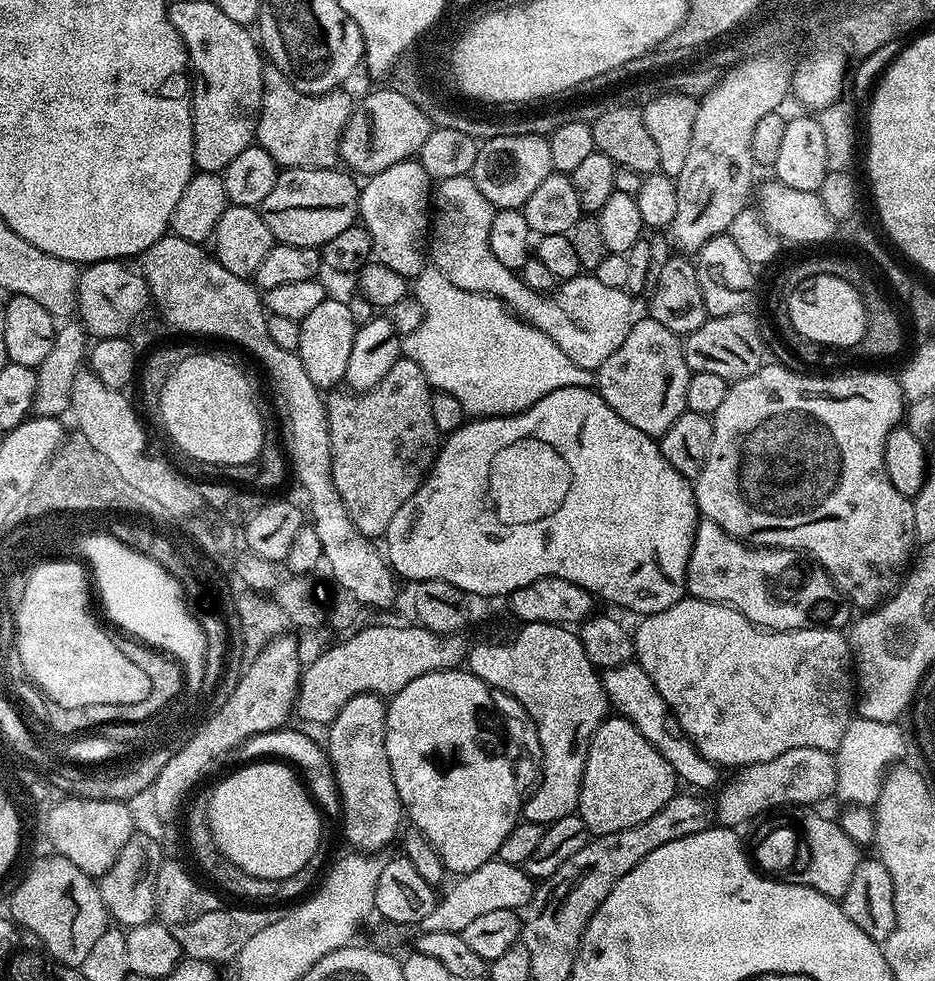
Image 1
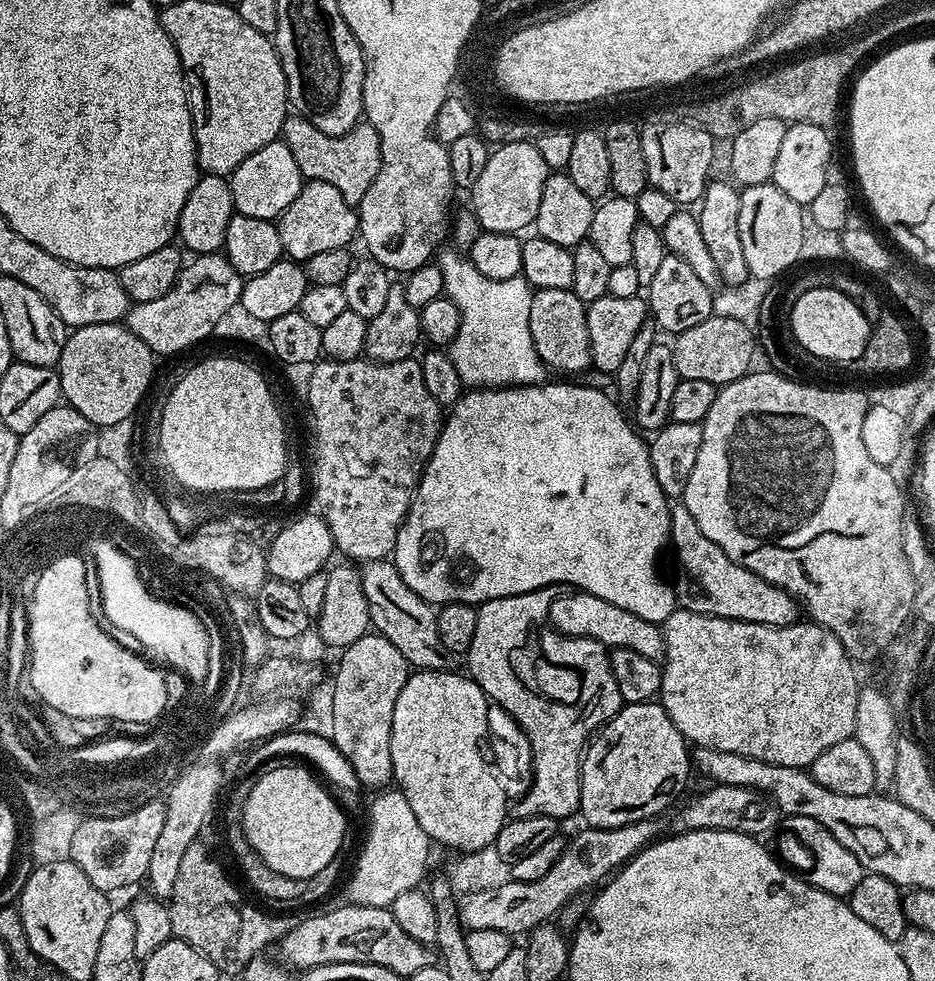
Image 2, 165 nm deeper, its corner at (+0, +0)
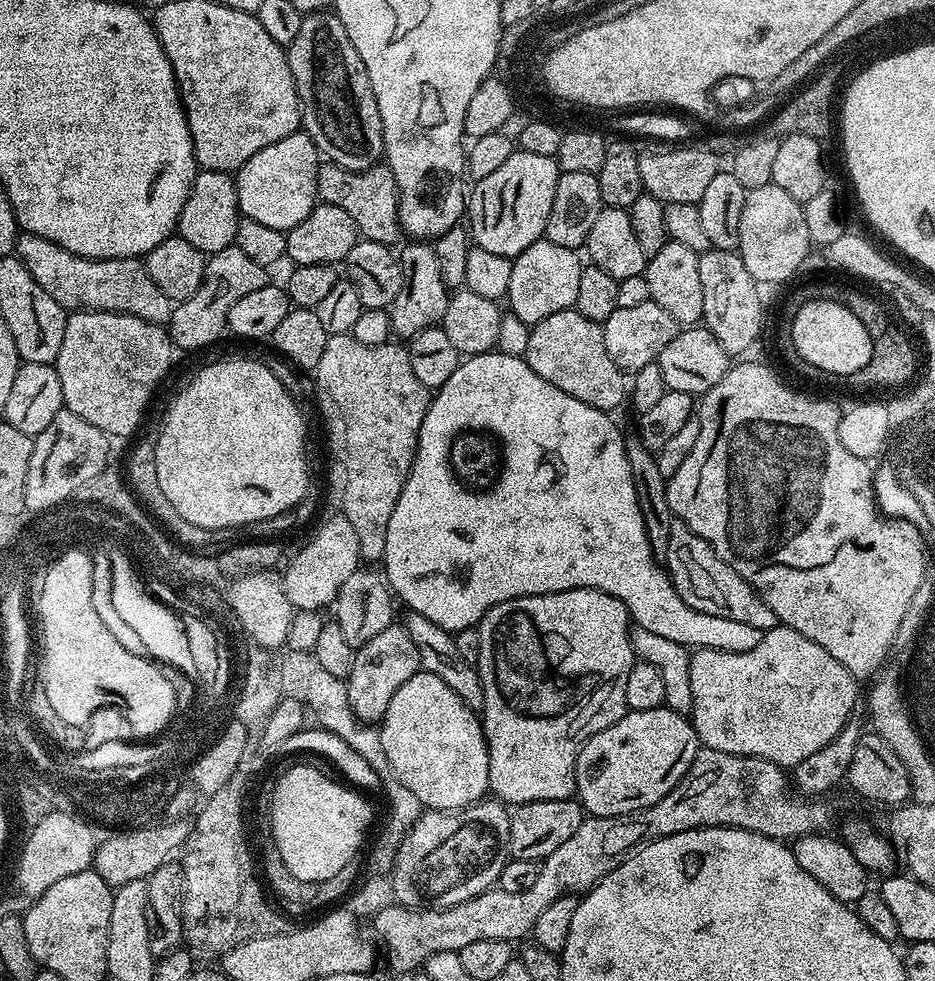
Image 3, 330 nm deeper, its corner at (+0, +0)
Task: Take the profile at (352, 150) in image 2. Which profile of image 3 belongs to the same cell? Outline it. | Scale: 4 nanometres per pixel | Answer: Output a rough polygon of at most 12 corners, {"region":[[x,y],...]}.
{"region":[[321,163],[316,194],[346,210],[363,239],[401,243],[387,163],[351,172]]}

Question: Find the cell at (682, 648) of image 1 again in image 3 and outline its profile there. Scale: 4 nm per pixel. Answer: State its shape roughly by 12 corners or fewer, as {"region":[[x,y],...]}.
{"region":[[777,626],[692,652],[697,741],[785,770],[848,723],[856,677]]}

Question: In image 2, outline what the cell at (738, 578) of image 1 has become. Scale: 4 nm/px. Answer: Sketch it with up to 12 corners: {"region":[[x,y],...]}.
{"region":[[682,502],[668,538],[679,607],[797,623],[790,593],[726,558]]}

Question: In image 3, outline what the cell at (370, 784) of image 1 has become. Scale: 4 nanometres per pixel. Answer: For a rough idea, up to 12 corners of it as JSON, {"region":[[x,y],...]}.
{"region":[[394,622],[355,649],[346,678],[359,720],[383,721],[398,686],[421,671]]}

